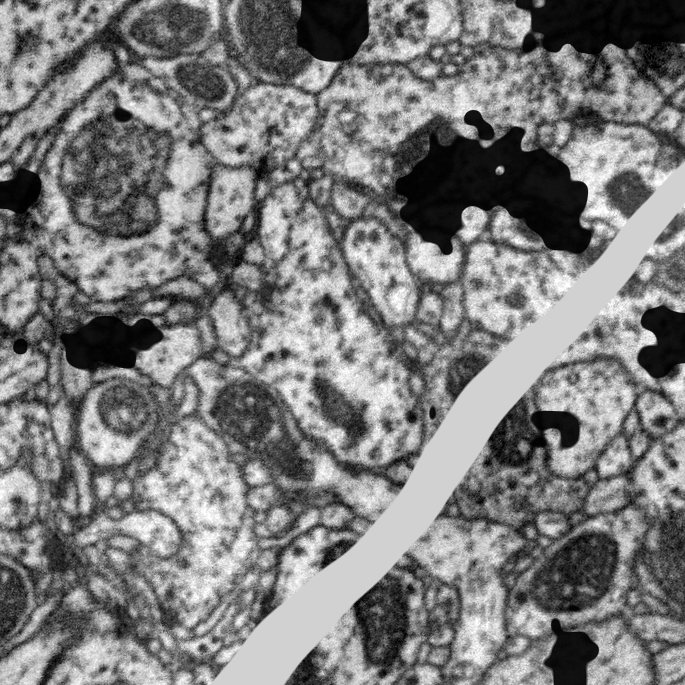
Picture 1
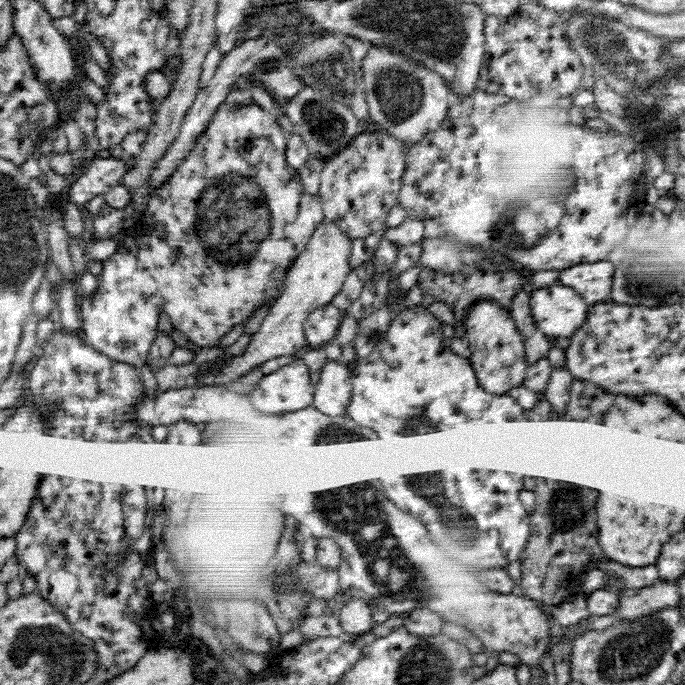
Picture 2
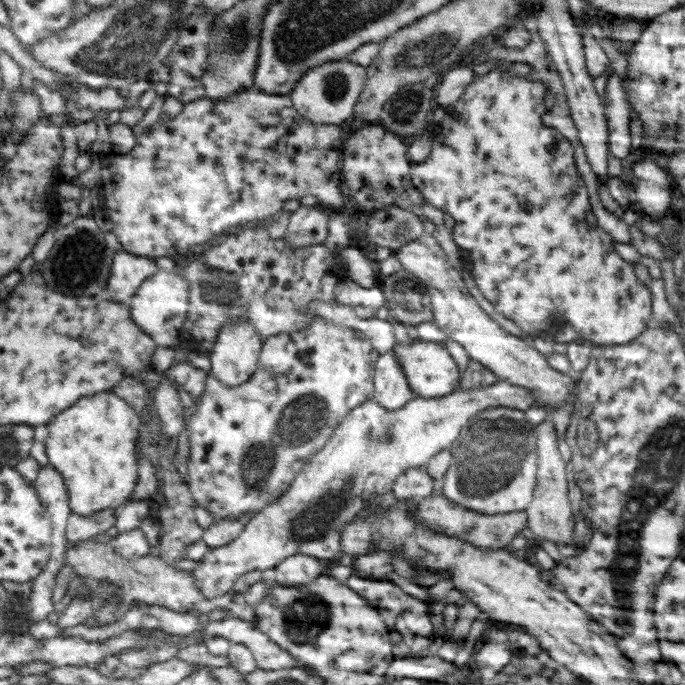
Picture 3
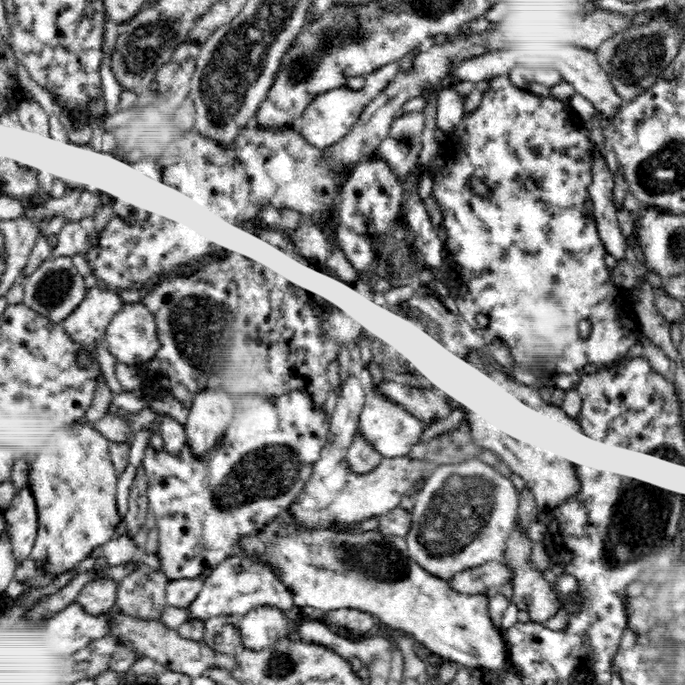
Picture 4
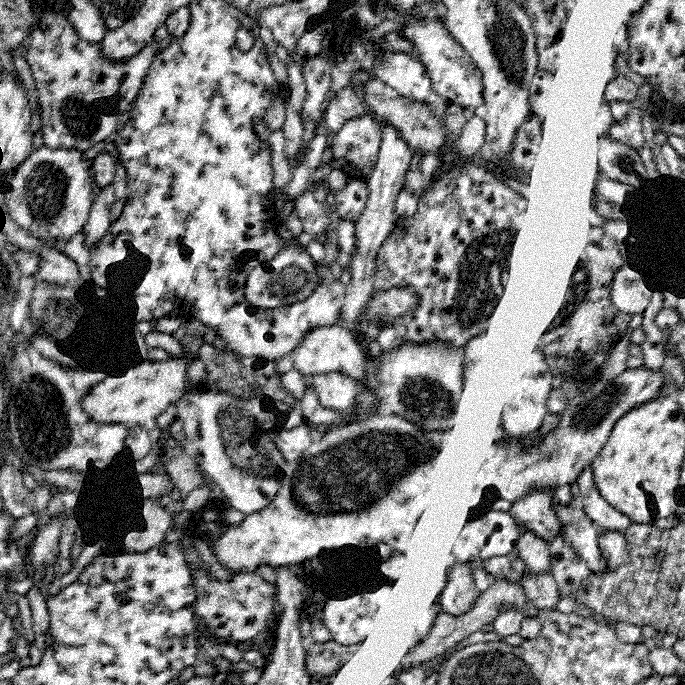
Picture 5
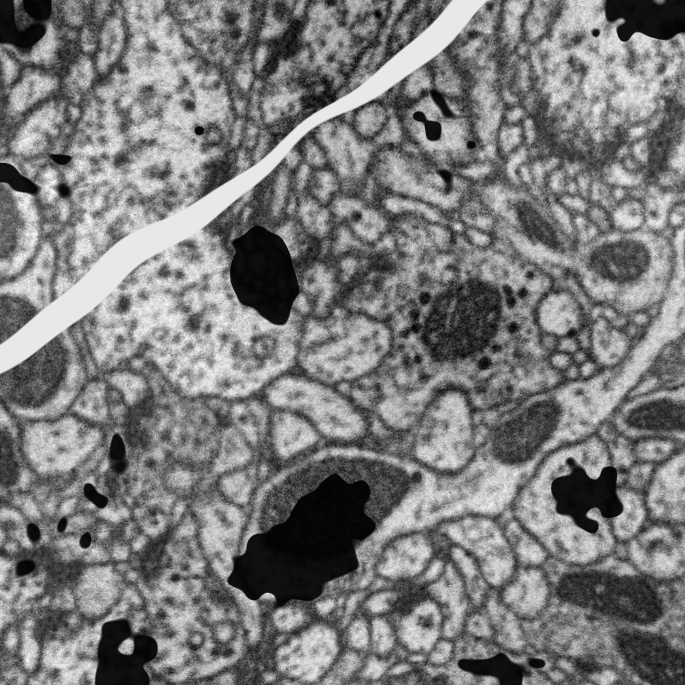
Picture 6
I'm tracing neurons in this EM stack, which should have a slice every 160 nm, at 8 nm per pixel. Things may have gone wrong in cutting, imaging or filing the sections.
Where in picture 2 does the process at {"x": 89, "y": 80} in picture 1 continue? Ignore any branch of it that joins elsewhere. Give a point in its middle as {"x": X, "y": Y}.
{"x": 103, "y": 173}

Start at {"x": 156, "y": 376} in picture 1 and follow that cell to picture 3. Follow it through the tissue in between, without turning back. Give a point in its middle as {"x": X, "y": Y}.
{"x": 431, "y": 373}

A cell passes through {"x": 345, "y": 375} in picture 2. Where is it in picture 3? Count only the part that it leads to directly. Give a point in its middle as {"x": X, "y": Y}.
{"x": 390, "y": 390}

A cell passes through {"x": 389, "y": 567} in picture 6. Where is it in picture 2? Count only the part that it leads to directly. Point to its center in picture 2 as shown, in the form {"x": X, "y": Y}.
{"x": 391, "y": 556}

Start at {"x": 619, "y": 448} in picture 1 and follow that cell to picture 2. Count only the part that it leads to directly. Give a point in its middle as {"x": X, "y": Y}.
{"x": 672, "y": 565}

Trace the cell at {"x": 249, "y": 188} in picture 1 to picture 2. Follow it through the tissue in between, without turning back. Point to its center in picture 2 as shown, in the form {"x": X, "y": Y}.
{"x": 319, "y": 272}

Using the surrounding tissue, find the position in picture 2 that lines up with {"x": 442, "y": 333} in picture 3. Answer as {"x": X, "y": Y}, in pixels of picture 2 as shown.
{"x": 285, "y": 359}

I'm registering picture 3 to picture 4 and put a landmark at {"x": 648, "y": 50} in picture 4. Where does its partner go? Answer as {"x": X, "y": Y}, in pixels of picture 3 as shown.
{"x": 640, "y": 9}

